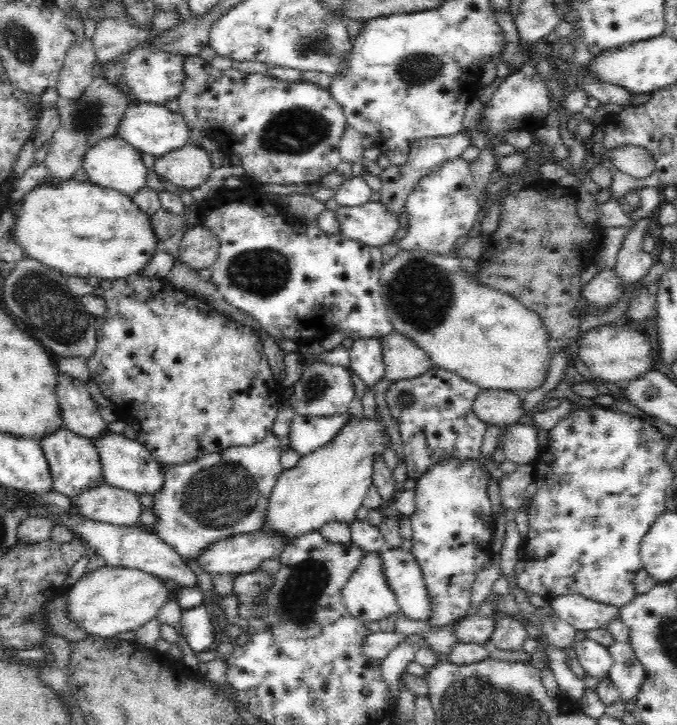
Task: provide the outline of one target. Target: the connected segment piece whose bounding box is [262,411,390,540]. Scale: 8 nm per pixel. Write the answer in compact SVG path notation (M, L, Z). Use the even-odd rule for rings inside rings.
M379 412L371 418L351 416L330 442L300 457L295 467L284 470L278 477L267 502L262 529L275 530L282 538L293 540L318 531L326 522L351 524L358 520L356 511L373 485L374 461L378 457L384 459L389 443L390 436Z

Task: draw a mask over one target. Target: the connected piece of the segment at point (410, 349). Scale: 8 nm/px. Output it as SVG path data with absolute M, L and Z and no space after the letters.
M388 334L380 339L384 376L395 383L416 378L433 366L430 357L402 334Z

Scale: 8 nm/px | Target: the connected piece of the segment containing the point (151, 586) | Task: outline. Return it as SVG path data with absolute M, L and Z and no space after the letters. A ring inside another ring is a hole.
M104 566L85 573L68 594L68 614L92 637L110 638L128 630L136 630L149 620L172 598L175 588L161 578L138 569Z

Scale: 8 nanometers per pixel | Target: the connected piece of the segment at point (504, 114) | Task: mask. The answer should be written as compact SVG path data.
M512 71L505 77L505 80L499 84L490 100L490 104L484 110L484 120L490 128L492 134L502 136L506 130L524 129L528 123L541 122L554 109L551 106L552 94L546 87L546 80L540 77L540 73L534 76L526 76L520 71Z

